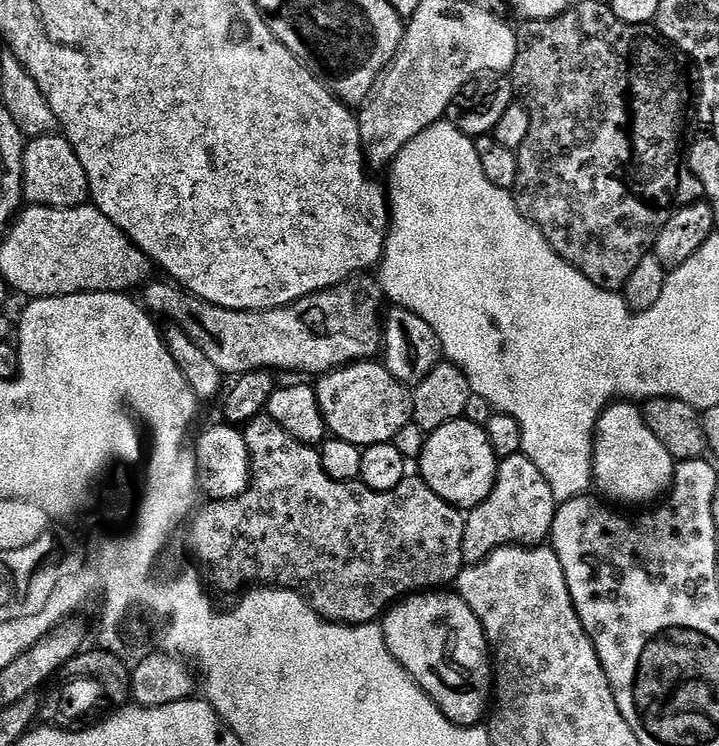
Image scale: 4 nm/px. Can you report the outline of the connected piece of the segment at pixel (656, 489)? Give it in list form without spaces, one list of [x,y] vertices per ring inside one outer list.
[[[632,402],[609,403],[598,418],[592,442],[592,475],[595,487],[600,487],[609,501],[617,500],[612,501],[617,505],[651,505],[671,489],[673,471],[672,455],[666,450],[666,446],[662,446],[662,442],[658,442],[658,438],[654,438],[654,430],[646,426],[643,411]]]

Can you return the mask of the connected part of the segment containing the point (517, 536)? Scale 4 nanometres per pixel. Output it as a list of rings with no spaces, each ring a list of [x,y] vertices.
[[[523,454],[503,457],[496,465],[496,484],[491,494],[477,508],[467,513],[462,538],[462,554],[465,565],[478,564],[503,546],[540,546],[552,535],[552,523],[556,517],[558,501],[550,490],[550,482],[542,478],[542,470]]]

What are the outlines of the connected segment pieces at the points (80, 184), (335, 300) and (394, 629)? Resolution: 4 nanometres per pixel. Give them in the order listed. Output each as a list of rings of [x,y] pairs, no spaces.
[[[63,135],[37,136],[25,143],[22,196],[29,205],[42,208],[79,208],[89,199],[86,170]]]
[[[368,274],[352,276],[324,292],[295,300],[285,308],[262,312],[214,306],[185,292],[175,282],[152,278],[143,285],[142,304],[153,317],[165,316],[169,325],[181,328],[225,377],[235,378],[245,372],[276,368],[284,372],[323,374],[381,355],[382,289],[370,277]]]
[[[429,590],[413,594],[391,605],[383,613],[382,627],[390,654],[394,654],[396,661],[412,675],[417,686],[438,705],[446,718],[465,726],[479,725],[485,719],[494,692],[490,645],[474,610],[466,606],[462,597],[452,590]]]

